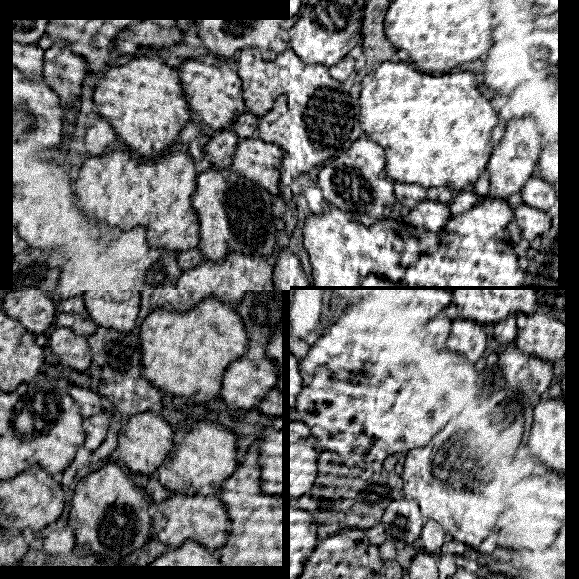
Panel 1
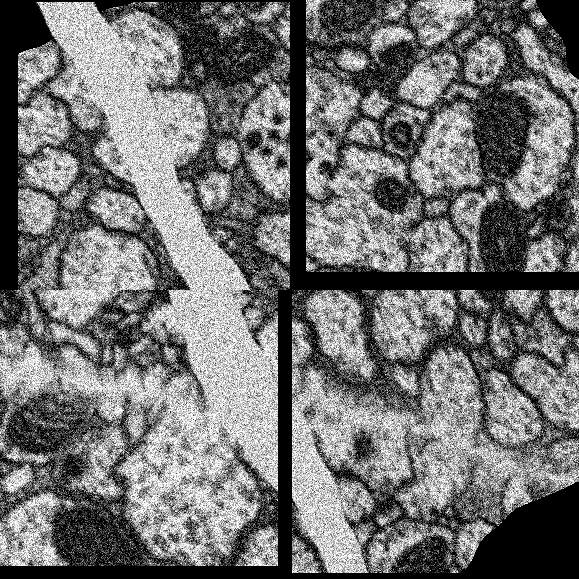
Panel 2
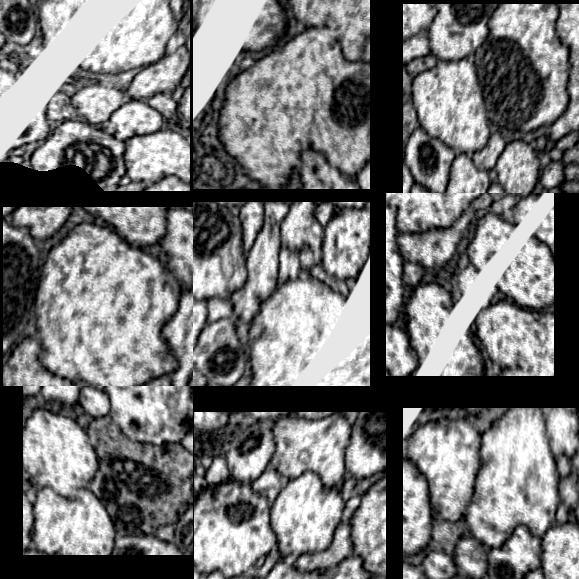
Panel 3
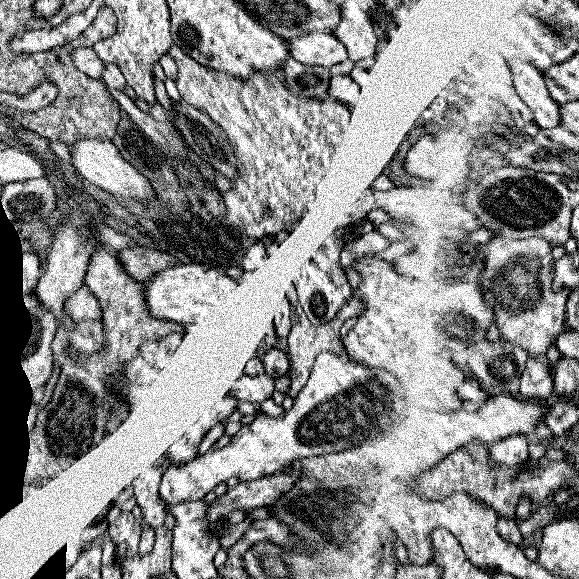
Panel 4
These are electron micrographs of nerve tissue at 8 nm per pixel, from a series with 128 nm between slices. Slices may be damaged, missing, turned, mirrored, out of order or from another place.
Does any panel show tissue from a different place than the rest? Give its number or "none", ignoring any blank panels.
4

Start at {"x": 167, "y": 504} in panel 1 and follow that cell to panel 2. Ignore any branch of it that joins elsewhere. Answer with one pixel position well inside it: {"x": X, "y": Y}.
{"x": 42, "y": 121}

